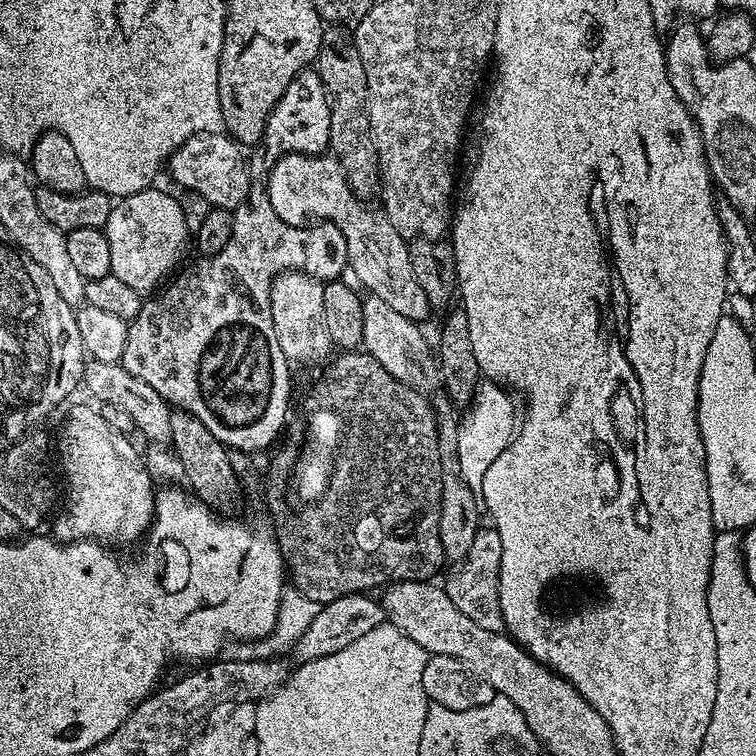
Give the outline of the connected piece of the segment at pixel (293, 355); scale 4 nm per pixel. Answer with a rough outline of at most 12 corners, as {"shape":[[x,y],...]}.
{"shape":[[272,283],[270,314],[290,362],[333,351],[324,284]]}

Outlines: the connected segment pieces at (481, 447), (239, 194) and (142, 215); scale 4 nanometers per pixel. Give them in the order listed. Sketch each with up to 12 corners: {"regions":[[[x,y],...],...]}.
{"regions":[[[482,382],[461,415],[458,466],[482,490],[518,431],[507,387]],[[224,132],[191,136],[166,172],[205,205],[234,210],[253,182]],[[159,187],[117,199],[111,275],[135,292],[184,256],[190,224]]]}

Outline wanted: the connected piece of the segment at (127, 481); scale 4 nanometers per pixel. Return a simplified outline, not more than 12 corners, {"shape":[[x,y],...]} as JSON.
{"shape":[[76,404],[60,432],[55,539],[139,541],[157,489],[141,450]]}

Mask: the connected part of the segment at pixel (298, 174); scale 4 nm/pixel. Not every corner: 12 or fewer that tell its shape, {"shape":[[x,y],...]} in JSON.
{"shape":[[290,152],[266,176],[282,222],[338,226],[361,289],[430,315],[409,241],[352,193],[335,156]]}

